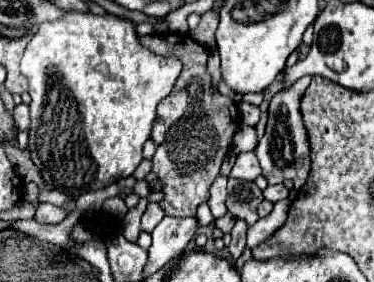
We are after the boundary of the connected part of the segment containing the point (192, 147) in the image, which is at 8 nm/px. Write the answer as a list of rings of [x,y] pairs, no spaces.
[[[152,33],[140,37],[140,43],[162,57],[180,59],[184,65],[174,89],[158,105],[158,117],[152,129],[152,141],[156,143],[152,171],[166,183],[162,189],[164,199],[160,201],[166,215],[190,217],[196,215],[200,203],[208,201],[208,187],[218,177],[224,155],[232,147],[240,113],[232,99],[220,95],[220,91],[212,91],[212,77],[206,69],[210,53],[192,37],[180,33]]]

